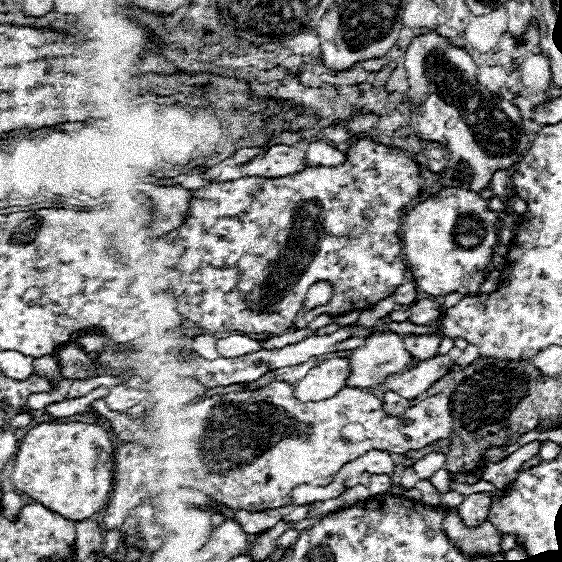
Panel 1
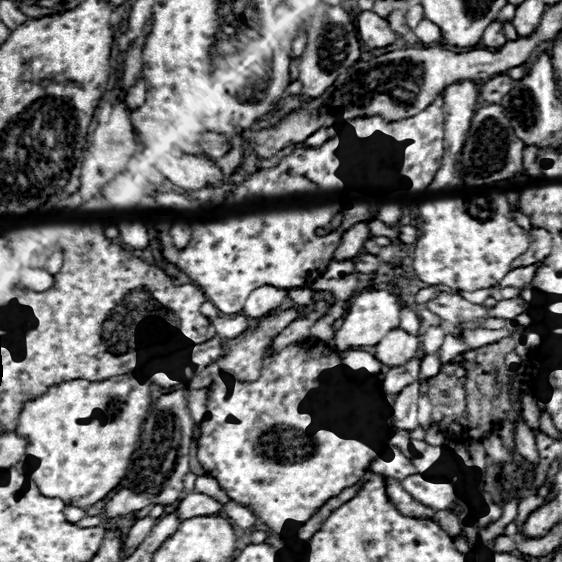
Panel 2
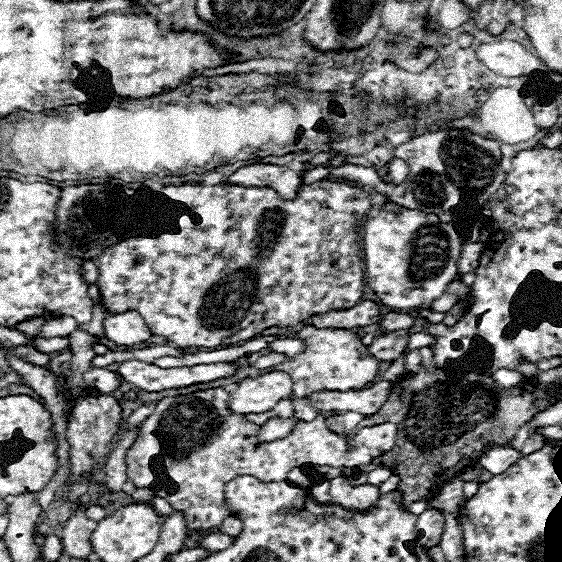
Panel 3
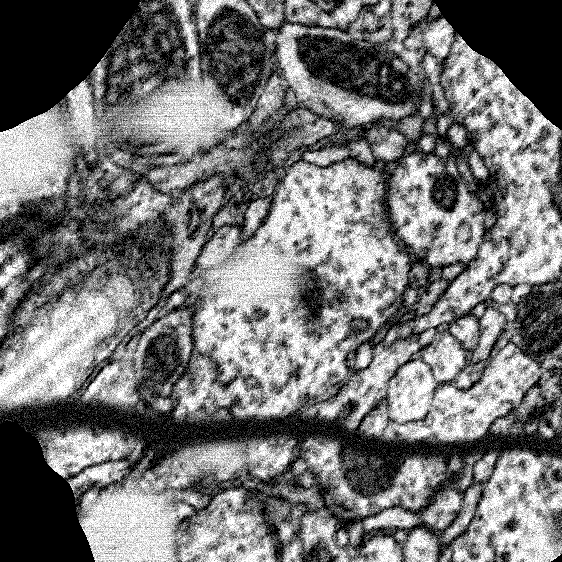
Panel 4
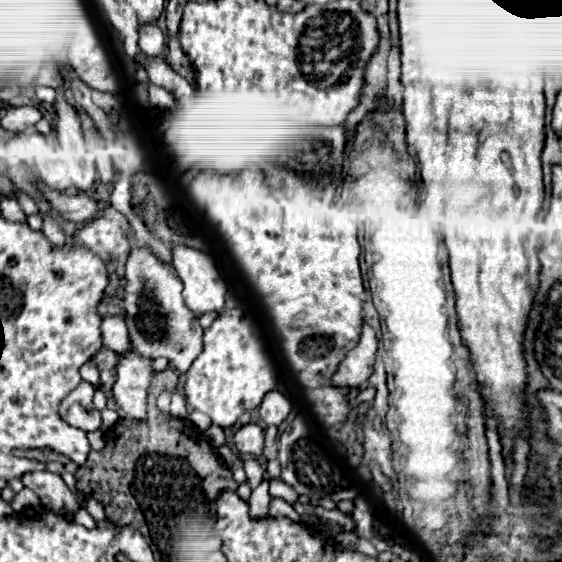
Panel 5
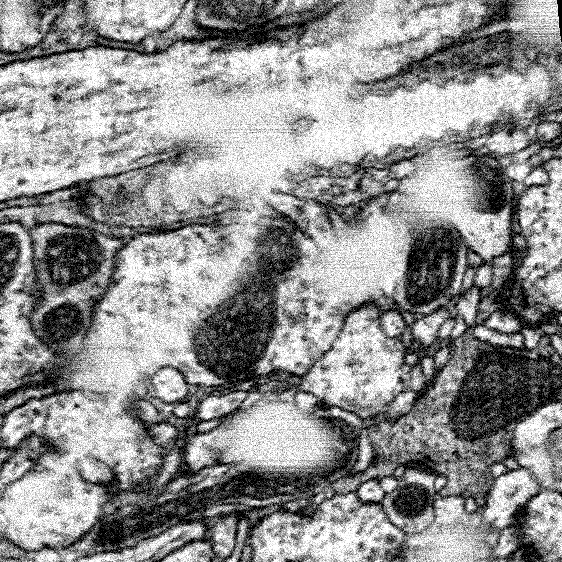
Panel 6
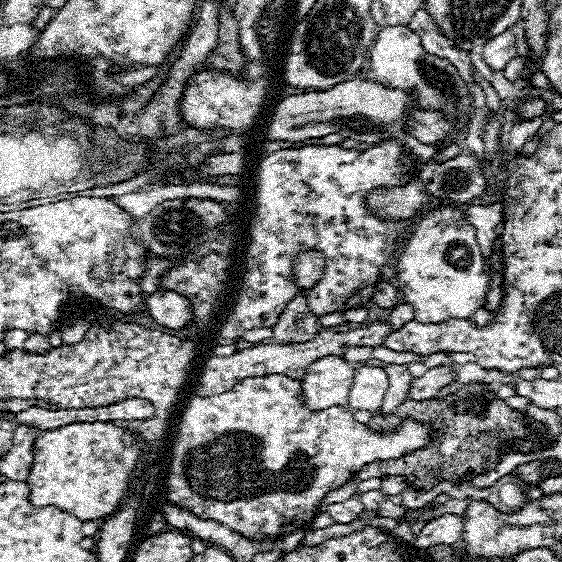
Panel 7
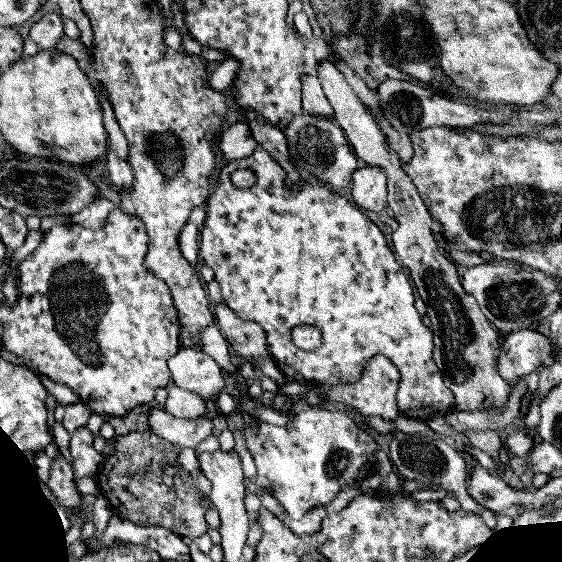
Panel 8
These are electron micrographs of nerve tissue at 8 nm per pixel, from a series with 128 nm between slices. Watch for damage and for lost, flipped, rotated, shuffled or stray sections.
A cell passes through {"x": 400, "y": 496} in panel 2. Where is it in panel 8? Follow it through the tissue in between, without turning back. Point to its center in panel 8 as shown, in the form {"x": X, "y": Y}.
{"x": 42, "y": 463}

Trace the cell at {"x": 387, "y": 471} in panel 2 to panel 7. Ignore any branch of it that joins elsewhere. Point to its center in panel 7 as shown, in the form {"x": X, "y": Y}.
{"x": 349, "y": 511}

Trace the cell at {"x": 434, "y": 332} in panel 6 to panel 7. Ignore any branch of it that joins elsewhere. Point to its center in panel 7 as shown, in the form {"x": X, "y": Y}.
{"x": 400, "y": 380}

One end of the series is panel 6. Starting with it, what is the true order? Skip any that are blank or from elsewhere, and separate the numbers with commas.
6, 5, 3, 1, 4, 7, 8, 2

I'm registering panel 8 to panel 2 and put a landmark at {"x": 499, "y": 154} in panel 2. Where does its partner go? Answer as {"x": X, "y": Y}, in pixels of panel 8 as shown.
{"x": 425, "y": 476}

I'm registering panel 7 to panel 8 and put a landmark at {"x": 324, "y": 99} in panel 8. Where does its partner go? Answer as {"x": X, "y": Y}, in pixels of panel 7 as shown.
{"x": 128, "y": 203}

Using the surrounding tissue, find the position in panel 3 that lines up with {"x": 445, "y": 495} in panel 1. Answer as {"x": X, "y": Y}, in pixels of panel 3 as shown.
{"x": 389, "y": 516}

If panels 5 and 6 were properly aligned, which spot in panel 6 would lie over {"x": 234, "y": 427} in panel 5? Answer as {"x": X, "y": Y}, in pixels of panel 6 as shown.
{"x": 409, "y": 361}

